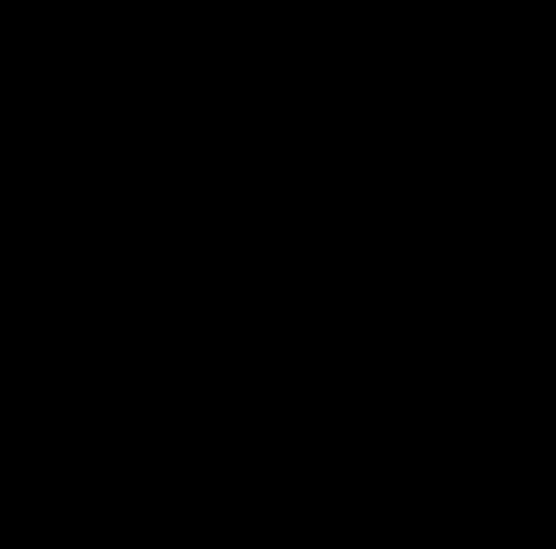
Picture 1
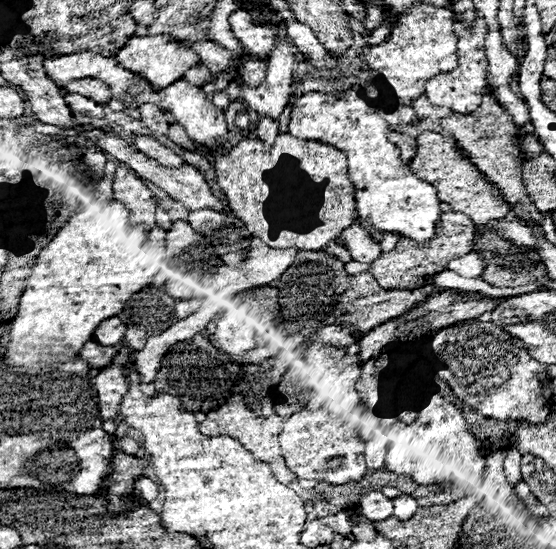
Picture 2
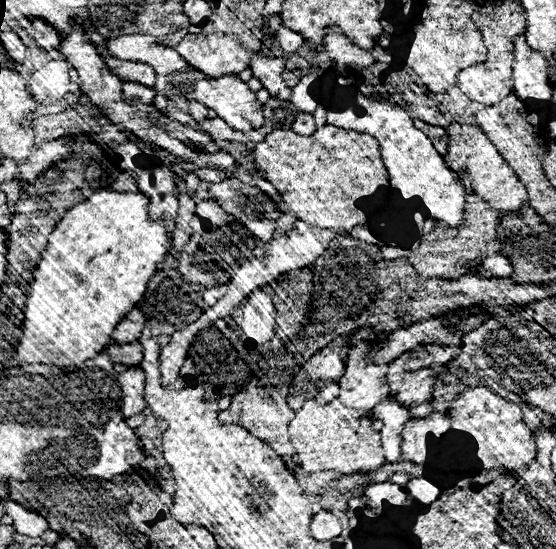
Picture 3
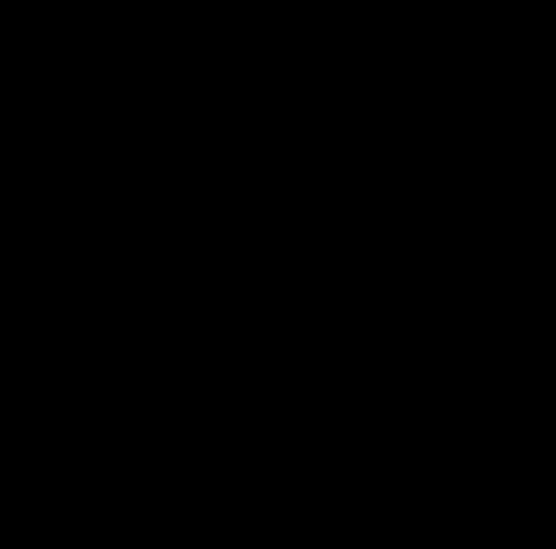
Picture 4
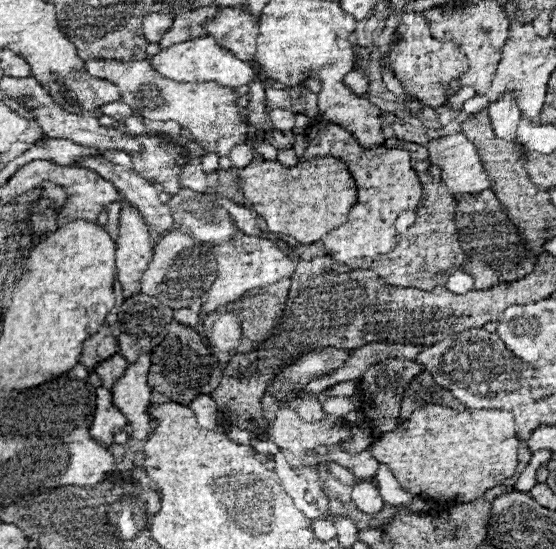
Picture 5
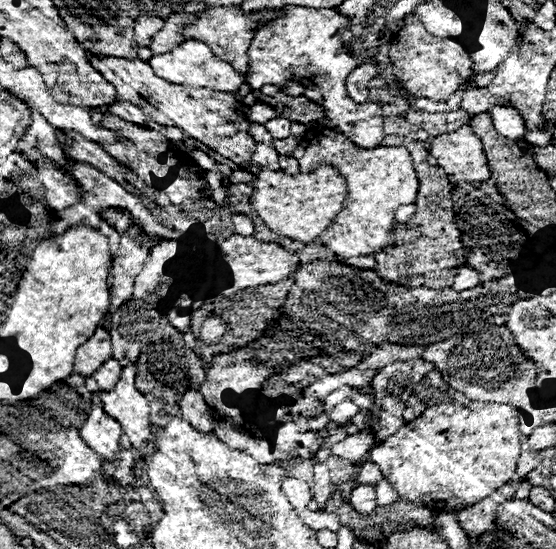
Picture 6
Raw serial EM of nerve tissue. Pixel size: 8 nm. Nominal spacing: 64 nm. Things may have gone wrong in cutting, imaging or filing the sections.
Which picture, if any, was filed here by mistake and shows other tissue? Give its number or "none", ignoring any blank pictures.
none

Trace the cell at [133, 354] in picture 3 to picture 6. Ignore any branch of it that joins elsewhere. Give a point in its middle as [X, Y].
[108, 375]

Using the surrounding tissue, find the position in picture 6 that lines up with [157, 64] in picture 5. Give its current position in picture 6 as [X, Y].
[149, 64]

